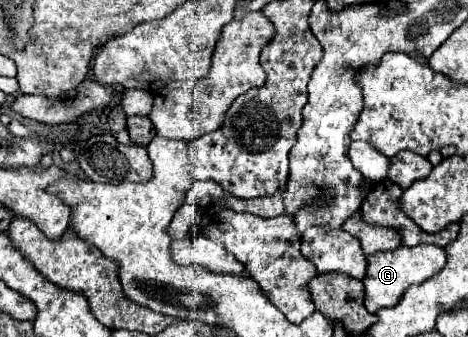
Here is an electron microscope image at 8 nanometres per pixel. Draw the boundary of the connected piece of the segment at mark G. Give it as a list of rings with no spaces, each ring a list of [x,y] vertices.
[[[415,245],[415,247],[397,247],[393,251],[375,253],[367,257],[367,275],[363,279],[365,285],[365,307],[369,313],[375,313],[383,307],[393,307],[405,289],[413,283],[421,283],[433,277],[437,271],[443,269],[447,261],[445,249],[437,245]]]

